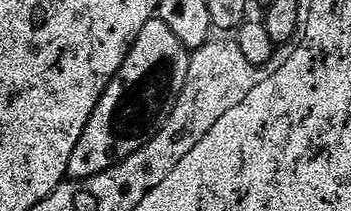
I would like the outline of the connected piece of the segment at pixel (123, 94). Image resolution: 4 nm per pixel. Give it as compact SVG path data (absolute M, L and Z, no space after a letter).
M155 17L143 25L119 73L107 85L99 105L95 105L95 113L91 113L75 153L71 153L70 180L90 179L119 165L157 136L183 93L190 54L161 18Z

